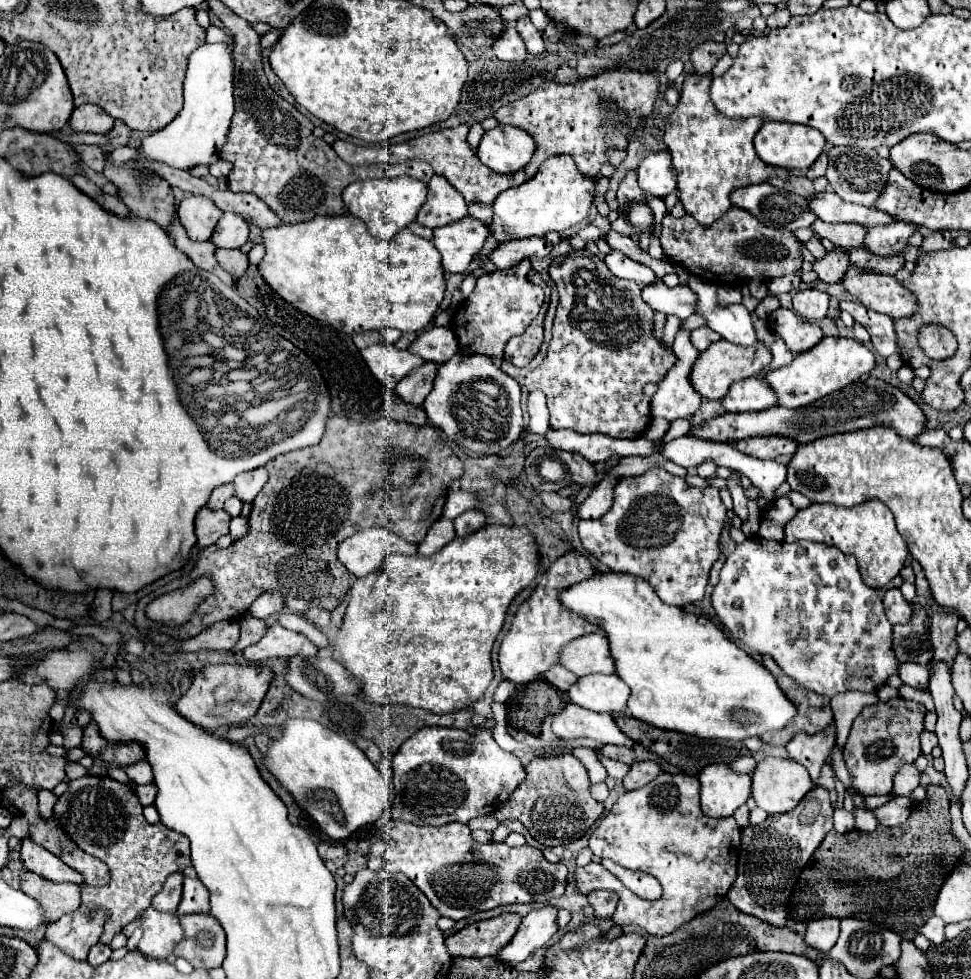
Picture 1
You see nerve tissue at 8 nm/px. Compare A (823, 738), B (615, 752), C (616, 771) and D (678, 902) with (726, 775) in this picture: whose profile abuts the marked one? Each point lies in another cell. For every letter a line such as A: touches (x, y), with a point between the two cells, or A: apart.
A: apart
B: apart
C: apart
D: touches (701, 807)

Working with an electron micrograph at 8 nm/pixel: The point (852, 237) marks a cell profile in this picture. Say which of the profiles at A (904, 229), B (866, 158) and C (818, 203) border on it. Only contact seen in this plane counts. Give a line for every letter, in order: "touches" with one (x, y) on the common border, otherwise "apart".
A: touches (864, 237)
B: apart
C: touches (847, 222)

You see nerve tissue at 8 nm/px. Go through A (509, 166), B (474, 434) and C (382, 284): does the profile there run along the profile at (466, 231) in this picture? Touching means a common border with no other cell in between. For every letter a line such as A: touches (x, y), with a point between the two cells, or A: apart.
A: apart
B: apart
C: touches (439, 254)

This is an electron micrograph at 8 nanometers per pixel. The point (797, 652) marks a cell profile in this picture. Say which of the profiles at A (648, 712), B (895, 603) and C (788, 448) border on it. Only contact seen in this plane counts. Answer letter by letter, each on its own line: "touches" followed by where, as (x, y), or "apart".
A: touches (738, 644)
B: touches (885, 613)
C: apart

